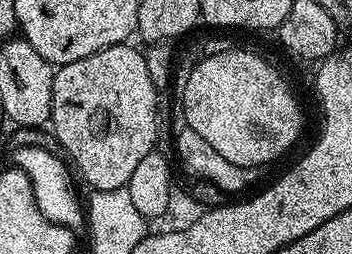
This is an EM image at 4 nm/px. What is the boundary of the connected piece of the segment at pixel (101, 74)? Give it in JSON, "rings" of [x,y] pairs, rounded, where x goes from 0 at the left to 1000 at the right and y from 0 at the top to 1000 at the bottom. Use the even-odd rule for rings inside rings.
{"rings":[[[352,173],[344,181],[313,181],[310,189],[298,189],[295,197],[278,197],[276,205],[264,205],[264,220],[241,220],[230,236],[207,236],[196,252],[185,252],[182,260],[165,264],[156,280],[156,311],[151,315],[151,409],[145,413],[145,476],[139,484],[142,508],[156,508],[156,543],[162,555],[170,559],[173,571],[182,575],[185,587],[190,587],[188,618],[199,626],[199,634],[207,642],[213,634],[210,665],[219,673],[224,665],[224,685],[230,697],[239,701],[241,713],[250,717],[253,728],[259,728],[259,740],[267,740],[270,748],[347,748],[361,728],[361,713],[366,709],[366,693],[378,693],[378,673],[386,669],[389,646],[401,646],[401,630],[412,630],[412,614],[423,602],[432,602],[443,587],[440,555],[452,543],[452,402],[457,402],[457,374],[440,358],[440,335],[435,331],[435,315],[423,299],[423,268],[418,264],[418,232],[412,224],[409,201],[403,193],[398,197],[381,197],[378,185],[372,185],[372,173]]]}

